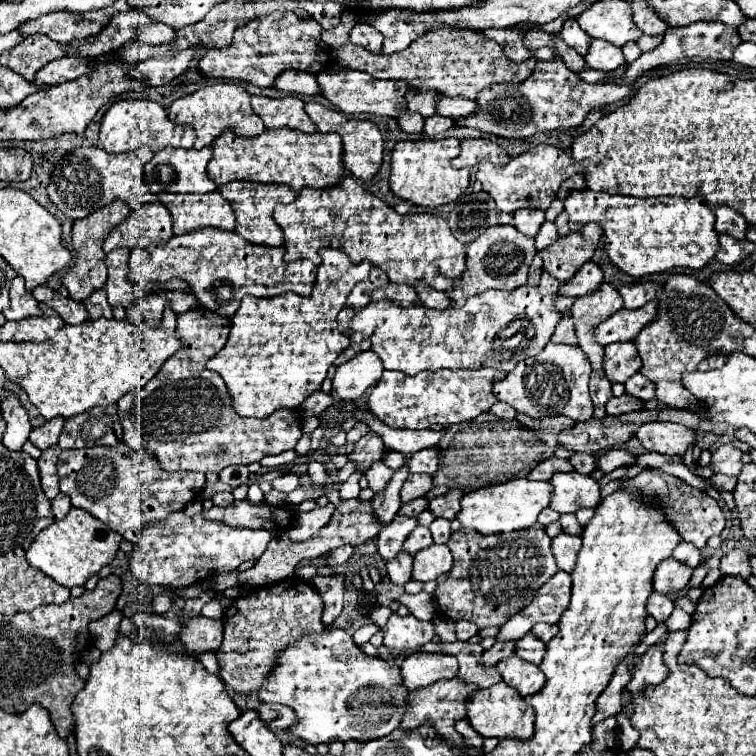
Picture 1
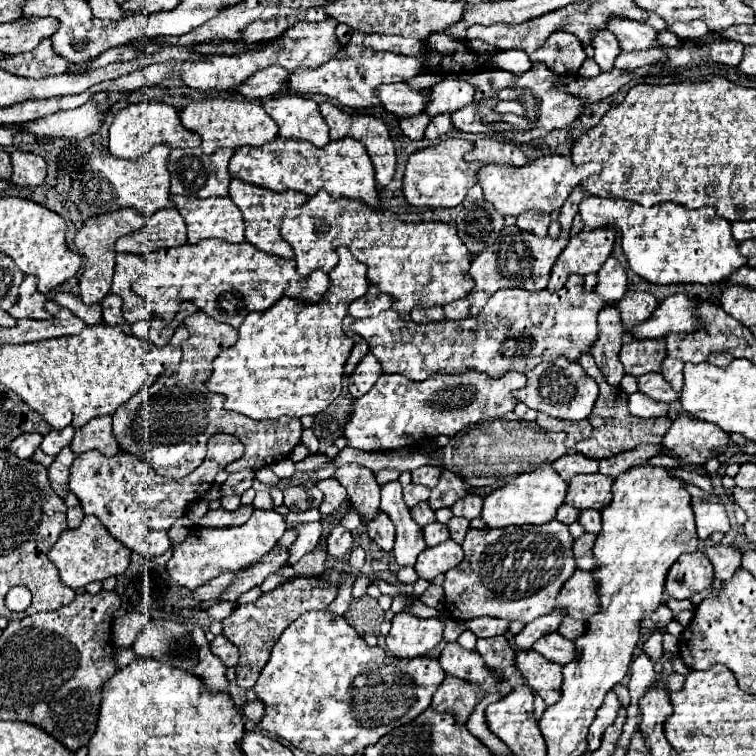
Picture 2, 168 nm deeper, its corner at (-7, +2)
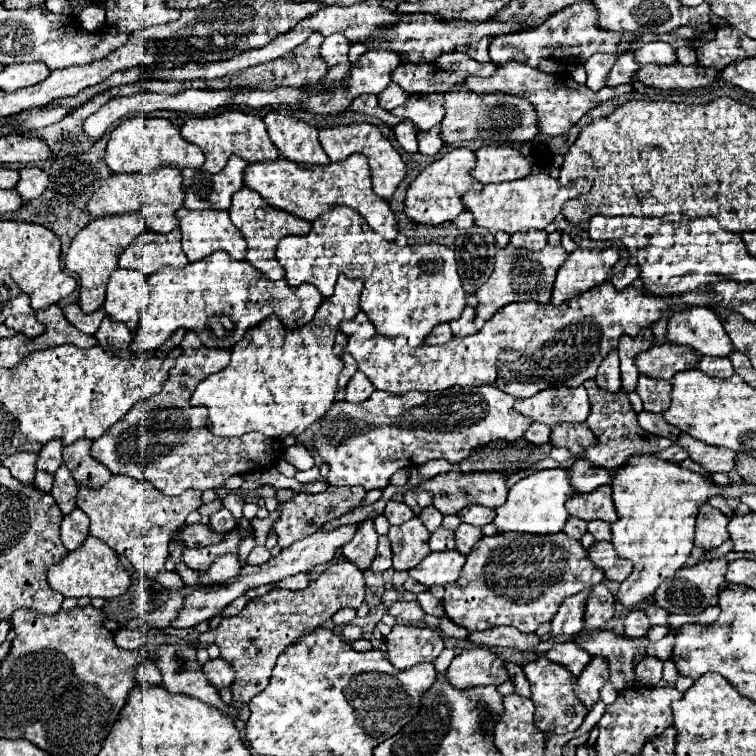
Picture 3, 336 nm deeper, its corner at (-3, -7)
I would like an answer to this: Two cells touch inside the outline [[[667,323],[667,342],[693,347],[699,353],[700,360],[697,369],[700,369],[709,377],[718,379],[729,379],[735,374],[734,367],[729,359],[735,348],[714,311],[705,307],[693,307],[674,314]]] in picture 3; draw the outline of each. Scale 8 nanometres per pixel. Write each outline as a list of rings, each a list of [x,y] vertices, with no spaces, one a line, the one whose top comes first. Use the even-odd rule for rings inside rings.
[[[693,307],[671,316],[666,340],[696,349],[699,356],[729,357],[734,345],[716,313],[705,307]]]
[[[700,356],[697,369],[706,373],[709,377],[729,379],[735,374],[734,367],[729,357]]]

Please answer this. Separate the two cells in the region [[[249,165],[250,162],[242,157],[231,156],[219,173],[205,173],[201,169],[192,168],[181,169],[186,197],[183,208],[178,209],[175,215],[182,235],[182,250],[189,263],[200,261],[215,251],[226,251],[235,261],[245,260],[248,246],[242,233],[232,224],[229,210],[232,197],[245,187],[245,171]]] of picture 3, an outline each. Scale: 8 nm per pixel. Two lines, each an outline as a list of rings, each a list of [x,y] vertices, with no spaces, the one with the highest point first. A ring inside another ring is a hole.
[[[231,156],[219,173],[205,173],[203,170],[181,169],[183,189],[186,197],[183,208],[192,210],[230,210],[231,199],[245,187],[245,171],[250,162],[240,156]]]
[[[180,208],[175,215],[182,235],[182,250],[189,263],[200,261],[215,251],[226,251],[235,261],[245,260],[248,246],[242,233],[232,224],[229,210]]]

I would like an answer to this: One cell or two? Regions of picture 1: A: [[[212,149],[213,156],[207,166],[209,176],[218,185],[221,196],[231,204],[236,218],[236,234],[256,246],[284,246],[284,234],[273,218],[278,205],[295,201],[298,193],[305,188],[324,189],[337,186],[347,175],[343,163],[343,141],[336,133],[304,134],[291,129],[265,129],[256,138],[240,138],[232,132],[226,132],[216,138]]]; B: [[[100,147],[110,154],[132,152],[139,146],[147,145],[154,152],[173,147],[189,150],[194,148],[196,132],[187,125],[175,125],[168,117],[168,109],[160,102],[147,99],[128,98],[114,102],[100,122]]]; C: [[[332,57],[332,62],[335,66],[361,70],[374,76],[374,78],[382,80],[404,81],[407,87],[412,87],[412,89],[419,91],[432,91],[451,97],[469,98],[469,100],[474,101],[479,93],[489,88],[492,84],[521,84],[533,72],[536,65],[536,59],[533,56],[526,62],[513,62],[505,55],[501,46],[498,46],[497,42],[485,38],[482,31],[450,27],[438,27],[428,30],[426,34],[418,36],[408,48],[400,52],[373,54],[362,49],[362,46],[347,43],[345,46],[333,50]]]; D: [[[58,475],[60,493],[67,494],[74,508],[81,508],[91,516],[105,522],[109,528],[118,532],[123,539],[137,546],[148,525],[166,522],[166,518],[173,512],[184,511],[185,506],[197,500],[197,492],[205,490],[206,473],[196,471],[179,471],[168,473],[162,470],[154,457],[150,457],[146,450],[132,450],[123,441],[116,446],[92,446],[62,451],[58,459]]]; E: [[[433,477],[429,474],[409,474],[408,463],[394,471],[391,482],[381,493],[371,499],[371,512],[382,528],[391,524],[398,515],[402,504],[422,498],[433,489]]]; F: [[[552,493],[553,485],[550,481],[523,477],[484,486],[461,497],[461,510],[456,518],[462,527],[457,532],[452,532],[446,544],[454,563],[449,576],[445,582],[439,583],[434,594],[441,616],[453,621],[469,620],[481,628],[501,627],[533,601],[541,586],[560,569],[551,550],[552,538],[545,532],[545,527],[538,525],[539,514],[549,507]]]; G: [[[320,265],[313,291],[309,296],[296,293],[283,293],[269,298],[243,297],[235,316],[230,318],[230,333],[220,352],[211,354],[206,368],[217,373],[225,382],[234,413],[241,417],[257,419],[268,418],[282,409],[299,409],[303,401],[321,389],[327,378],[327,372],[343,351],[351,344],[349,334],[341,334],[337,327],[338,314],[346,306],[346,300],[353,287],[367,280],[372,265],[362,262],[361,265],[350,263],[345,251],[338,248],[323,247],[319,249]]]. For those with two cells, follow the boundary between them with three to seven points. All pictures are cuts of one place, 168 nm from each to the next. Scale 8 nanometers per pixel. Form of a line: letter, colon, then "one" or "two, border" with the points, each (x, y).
A: two, border (218, 187), (223, 183), (238, 179), (260, 183), (284, 184), (297, 193)
B: one
C: one
D: one
E: two, border (410, 474), (404, 480), (399, 491), (402, 503)
F: two, border (537, 525), (494, 534), (482, 534), (473, 528), (462, 527)
G: one

